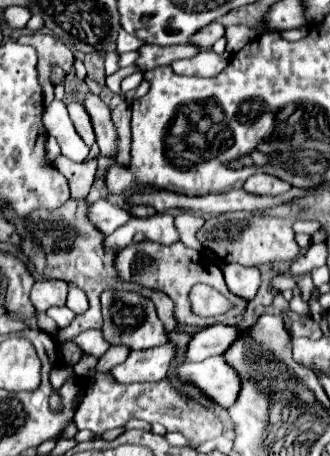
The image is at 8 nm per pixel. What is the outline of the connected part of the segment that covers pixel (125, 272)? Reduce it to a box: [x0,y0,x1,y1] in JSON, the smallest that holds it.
[116,242,246,326]

